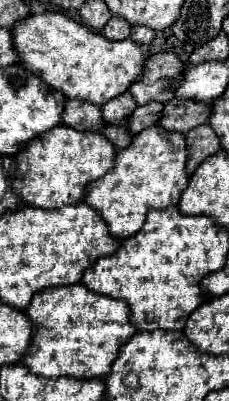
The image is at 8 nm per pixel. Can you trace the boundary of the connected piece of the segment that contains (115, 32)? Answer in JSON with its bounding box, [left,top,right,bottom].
[102,16,130,40]

